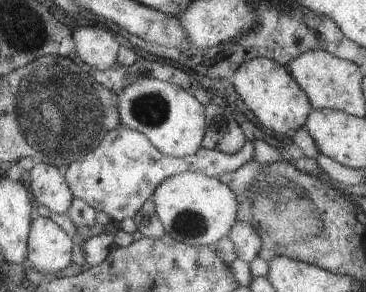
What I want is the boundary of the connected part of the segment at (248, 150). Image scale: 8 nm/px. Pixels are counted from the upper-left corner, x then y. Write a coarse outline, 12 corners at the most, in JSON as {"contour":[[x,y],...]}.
{"contour":[[121,123],[64,173],[110,220],[136,217],[165,179],[218,178],[254,160],[202,147],[160,151]]}

